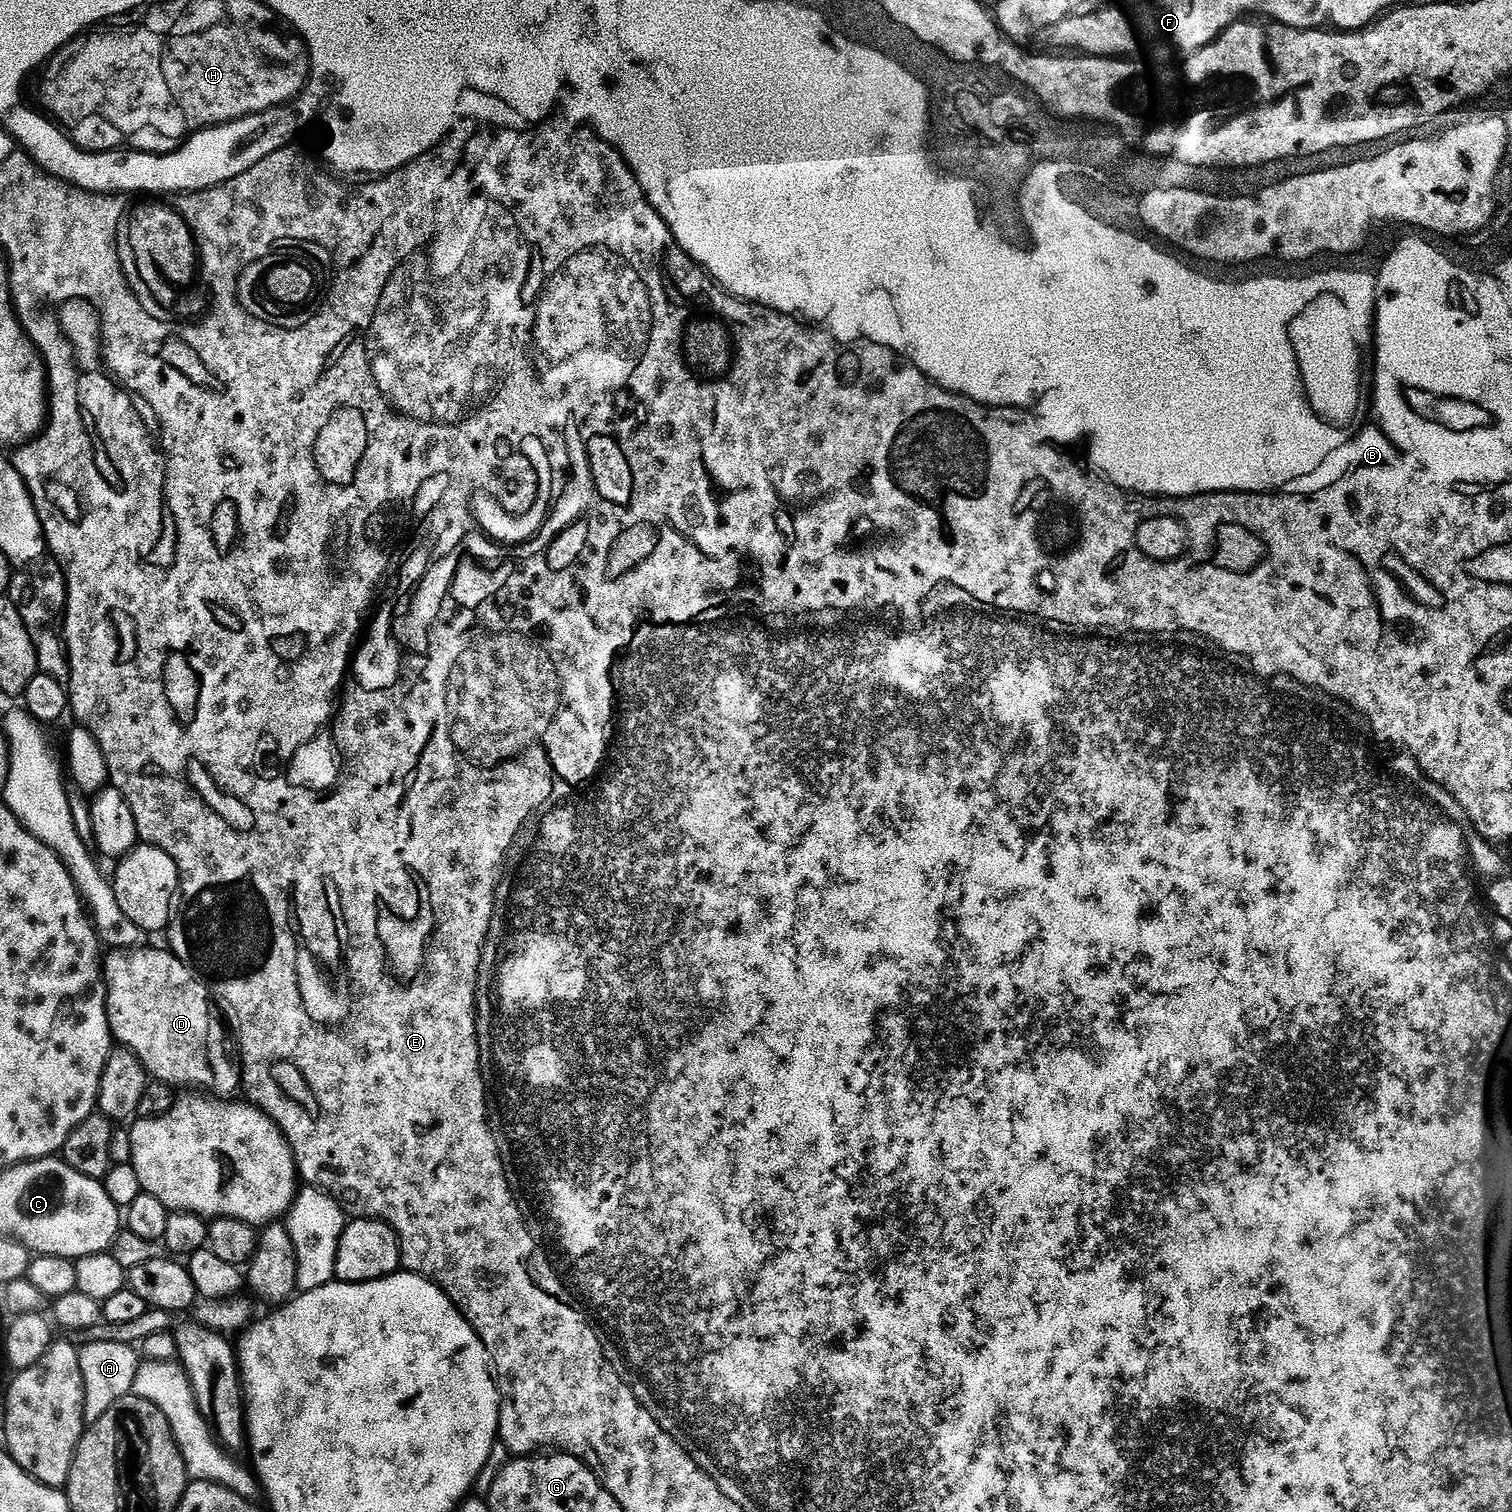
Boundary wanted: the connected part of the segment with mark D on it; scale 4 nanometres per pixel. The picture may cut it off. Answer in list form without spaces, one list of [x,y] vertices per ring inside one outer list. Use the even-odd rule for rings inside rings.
[[[148,947],[112,950],[103,957],[102,975],[104,985],[108,987],[108,1025],[115,1043],[129,1048],[153,1081],[167,1086],[189,1084],[192,1087],[189,1089],[216,1098],[235,1097],[232,1095],[236,1088],[238,1092],[242,1080],[237,1065],[228,1064],[228,1048],[224,1045],[226,1028],[209,989],[171,951]]]

